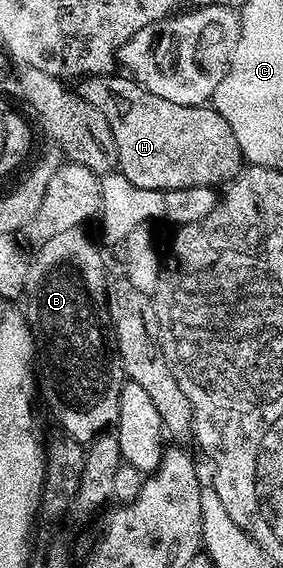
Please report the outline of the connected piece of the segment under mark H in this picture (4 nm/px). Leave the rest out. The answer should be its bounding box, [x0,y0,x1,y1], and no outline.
[78,75,246,189]

